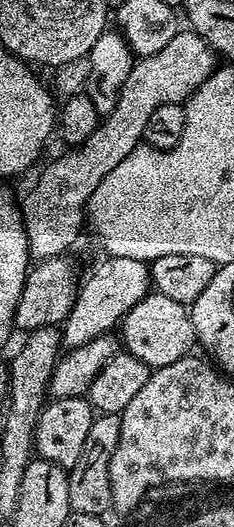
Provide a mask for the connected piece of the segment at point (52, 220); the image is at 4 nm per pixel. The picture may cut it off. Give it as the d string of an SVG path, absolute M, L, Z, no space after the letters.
M181 29L165 49L158 53L144 55L133 65L129 77L125 77L125 85L121 85L121 97L117 97L117 105L113 113L109 113L100 122L88 140L79 146L72 146L60 159L55 159L39 175L39 180L27 191L27 196L22 196L21 210L23 212L23 224L25 225L25 237L30 251L30 258L38 261L41 259L52 259L58 255L67 255L70 247L79 239L83 227L85 231L85 212L87 203L91 200L91 194L133 153L133 149L140 146L145 124L149 121L149 113L157 109L157 105L169 105L170 103L186 104L191 94L200 87L207 78L215 71L217 66L217 52L204 41L196 31Z

